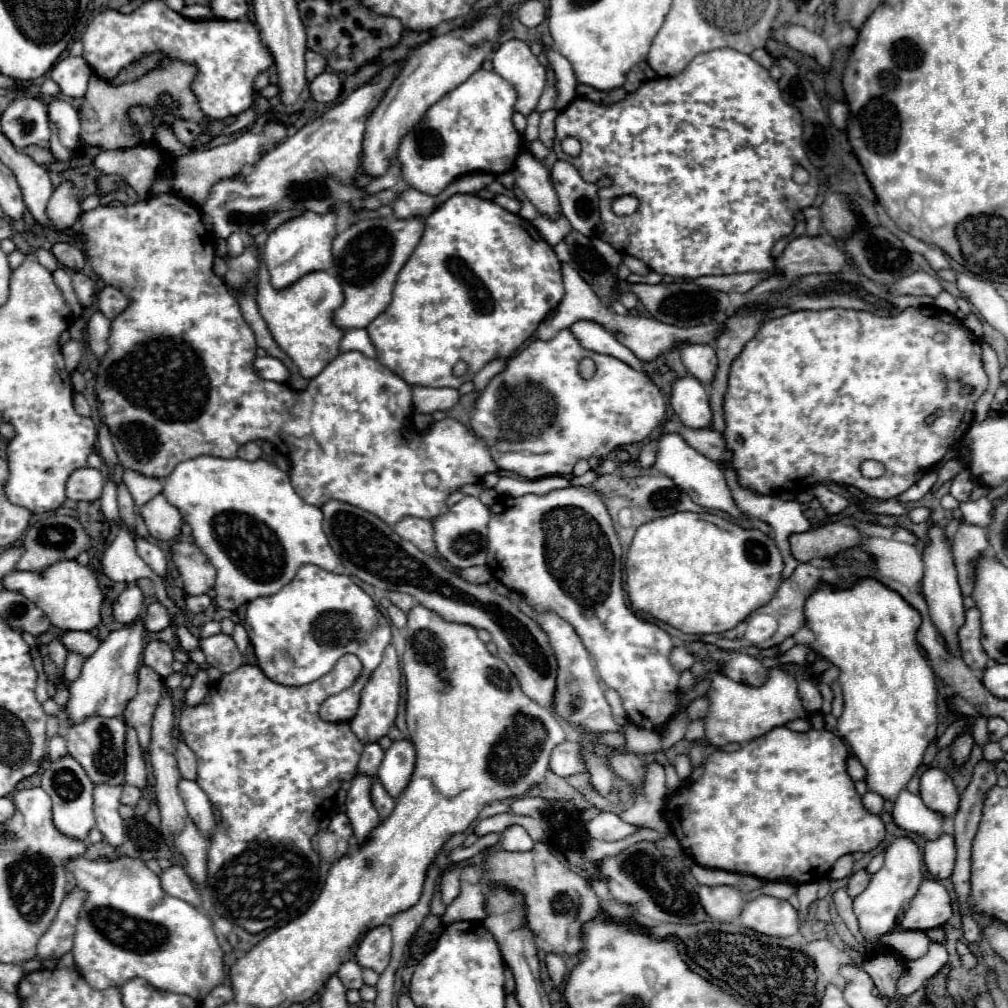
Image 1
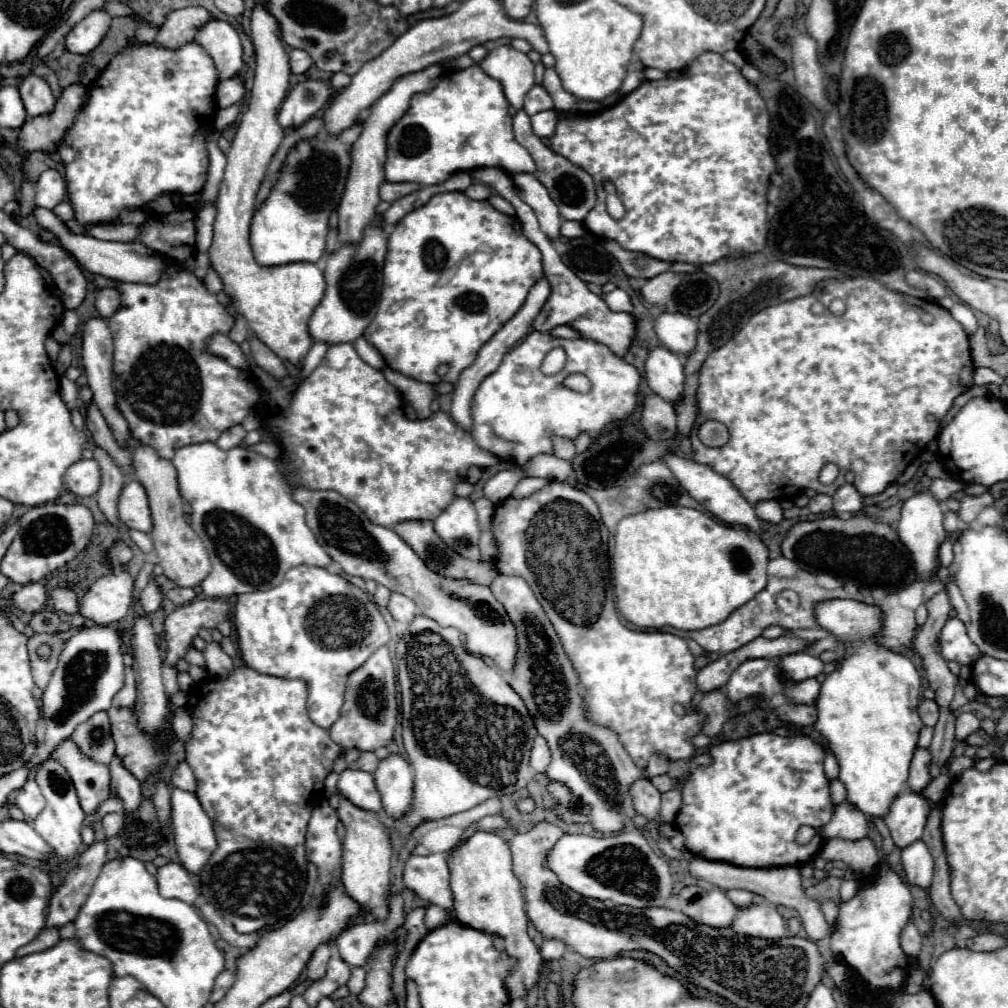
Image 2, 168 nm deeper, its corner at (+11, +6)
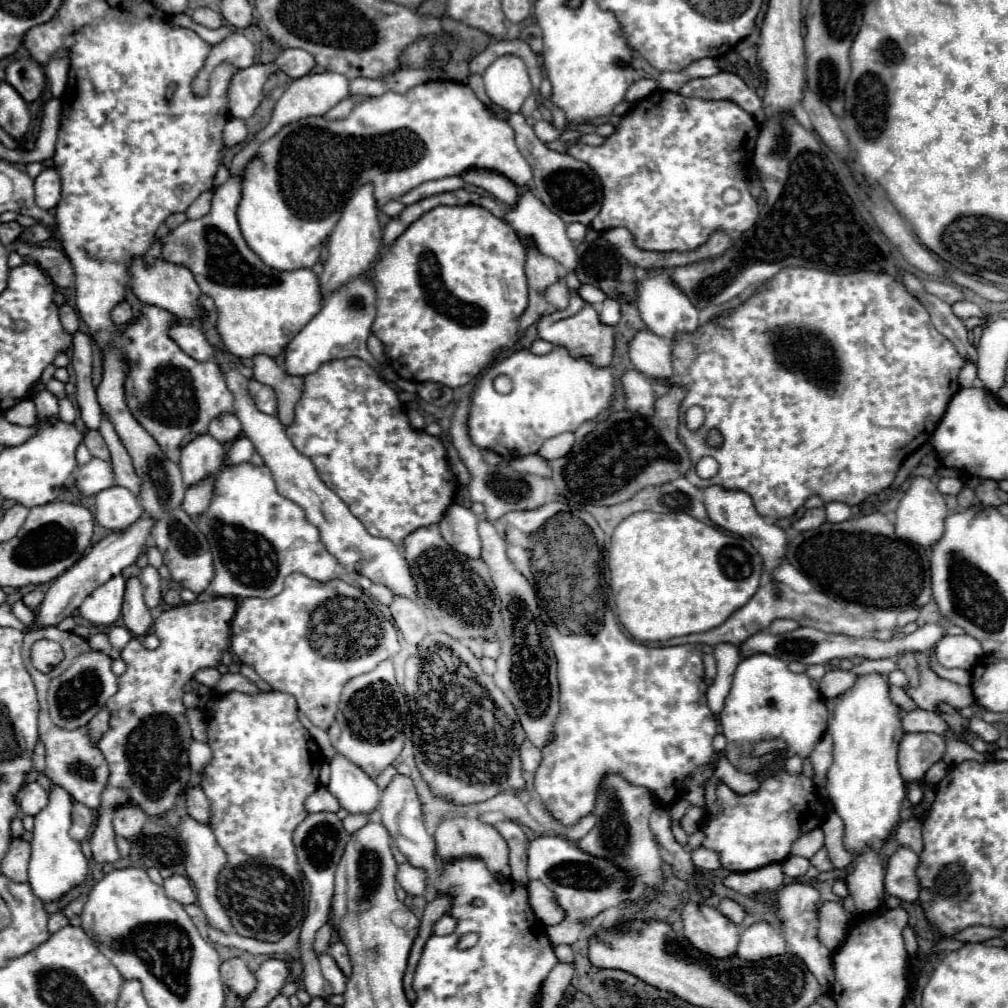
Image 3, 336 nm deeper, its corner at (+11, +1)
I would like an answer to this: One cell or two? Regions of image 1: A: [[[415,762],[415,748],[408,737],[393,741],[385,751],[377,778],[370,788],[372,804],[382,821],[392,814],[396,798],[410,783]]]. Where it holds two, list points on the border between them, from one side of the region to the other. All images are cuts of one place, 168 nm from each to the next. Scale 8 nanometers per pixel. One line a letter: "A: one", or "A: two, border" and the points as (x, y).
A: two, border (376, 778), (384, 789), (395, 800)

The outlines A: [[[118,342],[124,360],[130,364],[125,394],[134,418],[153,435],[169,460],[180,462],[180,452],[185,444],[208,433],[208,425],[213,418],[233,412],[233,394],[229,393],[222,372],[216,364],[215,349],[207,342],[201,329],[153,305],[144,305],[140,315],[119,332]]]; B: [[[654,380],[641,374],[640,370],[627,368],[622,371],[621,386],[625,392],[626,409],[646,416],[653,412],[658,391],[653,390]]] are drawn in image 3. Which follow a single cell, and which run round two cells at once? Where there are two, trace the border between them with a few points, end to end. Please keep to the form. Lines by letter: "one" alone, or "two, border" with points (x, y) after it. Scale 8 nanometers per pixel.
A: two, border (186, 322), (174, 322), (166, 330), (166, 333), (194, 359), (199, 361), (214, 360)
B: one

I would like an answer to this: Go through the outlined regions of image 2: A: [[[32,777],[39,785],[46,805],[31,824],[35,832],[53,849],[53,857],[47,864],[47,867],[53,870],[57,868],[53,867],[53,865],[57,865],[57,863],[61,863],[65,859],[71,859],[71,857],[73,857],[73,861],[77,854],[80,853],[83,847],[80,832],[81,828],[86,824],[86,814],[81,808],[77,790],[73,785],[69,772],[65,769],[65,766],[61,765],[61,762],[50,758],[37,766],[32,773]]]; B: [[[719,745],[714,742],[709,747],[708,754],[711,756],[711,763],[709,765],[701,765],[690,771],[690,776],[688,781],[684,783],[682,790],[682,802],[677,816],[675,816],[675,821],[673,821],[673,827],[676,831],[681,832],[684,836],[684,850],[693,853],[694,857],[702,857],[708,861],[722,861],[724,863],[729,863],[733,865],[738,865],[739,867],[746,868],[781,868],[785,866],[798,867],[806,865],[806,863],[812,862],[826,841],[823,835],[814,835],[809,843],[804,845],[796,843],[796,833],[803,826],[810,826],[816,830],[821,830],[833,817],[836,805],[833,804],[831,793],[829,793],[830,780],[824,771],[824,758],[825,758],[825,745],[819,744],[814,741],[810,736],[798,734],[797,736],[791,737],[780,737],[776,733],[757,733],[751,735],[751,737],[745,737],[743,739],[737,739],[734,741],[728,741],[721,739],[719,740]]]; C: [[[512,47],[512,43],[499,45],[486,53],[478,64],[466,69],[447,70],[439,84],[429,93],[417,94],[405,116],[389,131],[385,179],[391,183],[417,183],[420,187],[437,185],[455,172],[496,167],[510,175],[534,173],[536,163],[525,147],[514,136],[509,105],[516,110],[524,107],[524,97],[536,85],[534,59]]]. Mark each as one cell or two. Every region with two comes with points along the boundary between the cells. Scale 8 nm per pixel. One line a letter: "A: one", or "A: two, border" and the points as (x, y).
A: one
B: one
C: two, border (478, 64), (484, 72), (494, 77), (500, 83), (504, 97), (510, 104)

